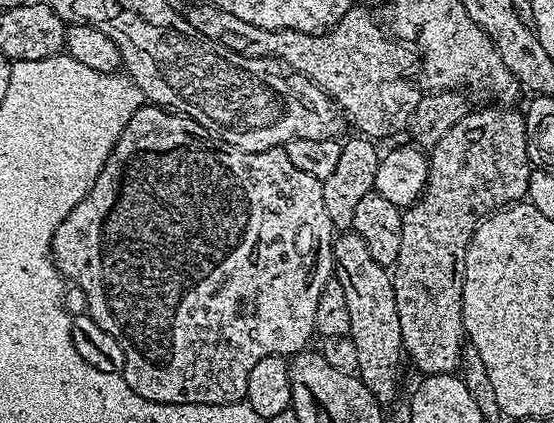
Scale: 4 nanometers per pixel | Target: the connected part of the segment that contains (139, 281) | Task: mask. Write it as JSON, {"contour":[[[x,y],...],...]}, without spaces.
{"contour":[[[146,104],[127,120],[127,128],[119,136],[113,151],[107,156],[95,184],[71,208],[67,220],[59,224],[53,237],[51,257],[57,271],[66,283],[83,290],[89,317],[119,340],[123,348],[125,368],[123,376],[127,384],[139,396],[163,404],[211,404],[222,406],[242,401],[247,392],[247,376],[251,368],[259,364],[268,354],[296,356],[306,349],[309,337],[314,337],[315,307],[319,305],[319,292],[323,284],[334,277],[333,239],[335,231],[327,208],[323,208],[322,179],[299,172],[287,152],[280,146],[273,146],[263,152],[247,152],[227,144],[222,138],[210,134],[195,120],[178,114],[168,108]]]}

